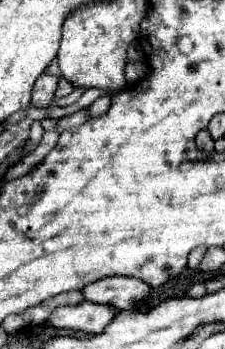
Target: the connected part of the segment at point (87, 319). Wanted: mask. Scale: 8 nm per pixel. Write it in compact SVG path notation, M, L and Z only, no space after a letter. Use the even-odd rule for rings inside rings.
M83 301L73 307L53 309L53 313L49 315L49 323L59 325L61 329L101 333L113 317L115 317L115 313L109 305L95 305L95 303Z

